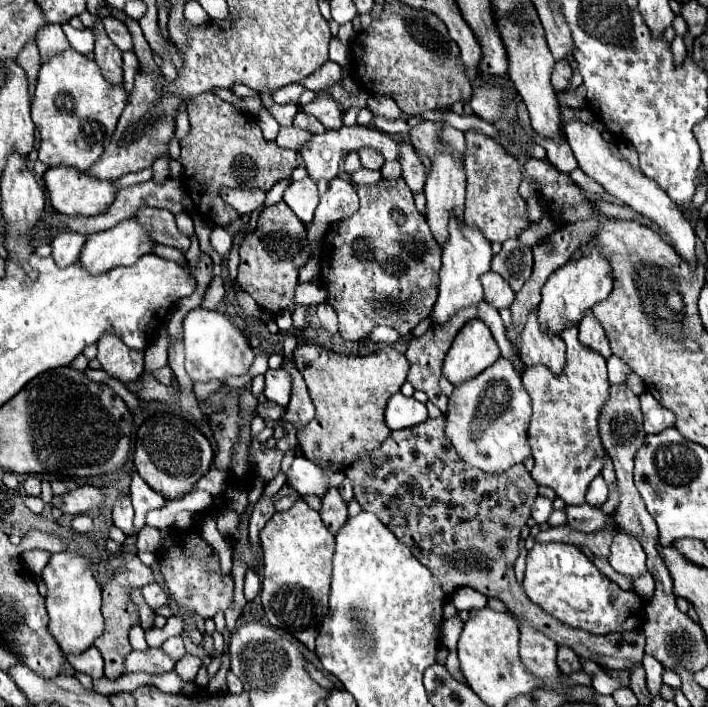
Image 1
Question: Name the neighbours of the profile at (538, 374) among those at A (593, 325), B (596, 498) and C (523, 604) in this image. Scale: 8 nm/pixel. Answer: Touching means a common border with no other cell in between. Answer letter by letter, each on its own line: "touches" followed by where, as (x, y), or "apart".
A: touches (588, 346)
B: touches (588, 487)
C: touches (534, 479)

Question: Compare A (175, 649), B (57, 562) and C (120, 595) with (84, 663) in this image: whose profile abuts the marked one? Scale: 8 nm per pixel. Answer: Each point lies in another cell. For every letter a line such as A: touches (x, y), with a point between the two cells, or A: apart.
A: apart
B: touches (80, 652)
C: touches (101, 656)

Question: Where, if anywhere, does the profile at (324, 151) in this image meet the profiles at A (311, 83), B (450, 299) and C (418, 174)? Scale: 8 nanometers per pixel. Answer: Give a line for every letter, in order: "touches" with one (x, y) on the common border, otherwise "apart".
A: apart
B: apart
C: touches (399, 150)

